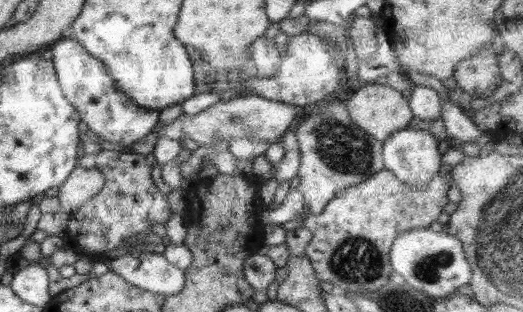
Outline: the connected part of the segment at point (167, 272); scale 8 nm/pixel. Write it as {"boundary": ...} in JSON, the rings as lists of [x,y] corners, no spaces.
{"boundary":[[[131,251],[117,259],[113,259],[111,271],[122,276],[129,284],[163,296],[179,292],[185,284],[185,273],[174,264],[171,264],[161,253],[146,253]]]}

